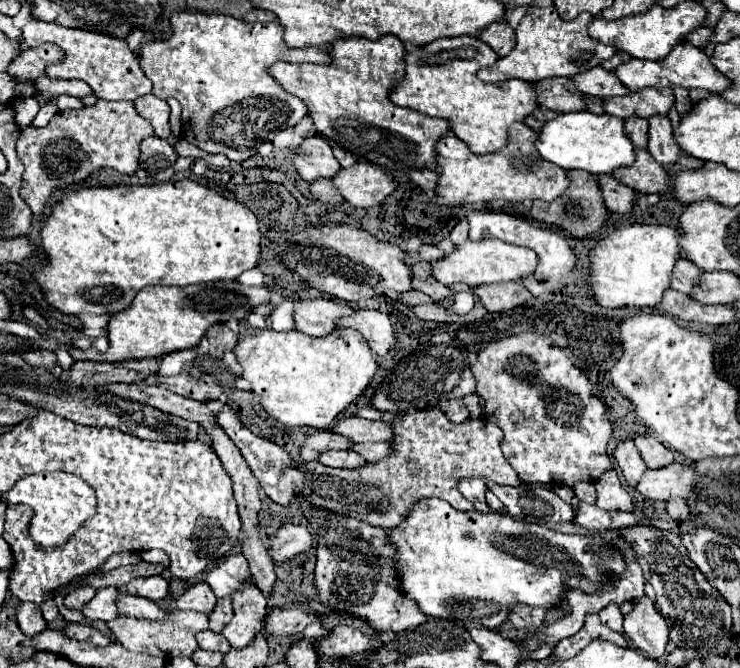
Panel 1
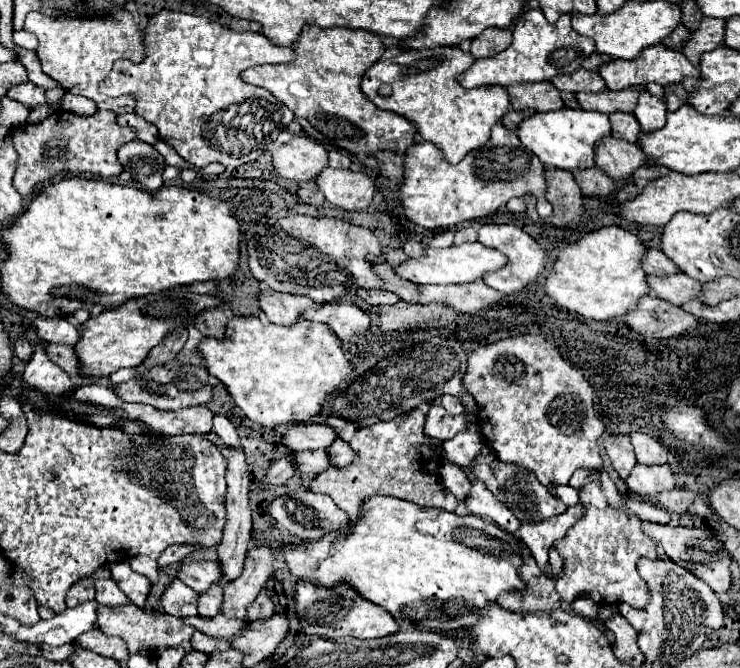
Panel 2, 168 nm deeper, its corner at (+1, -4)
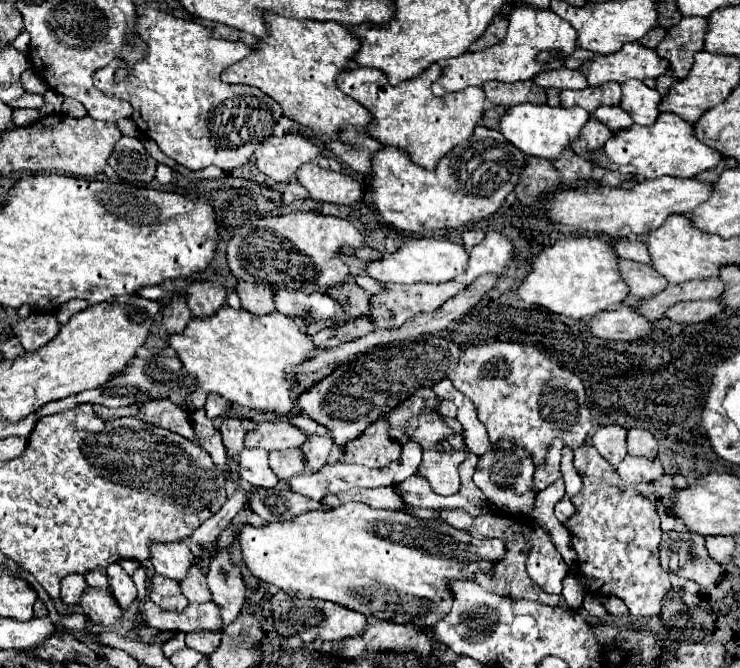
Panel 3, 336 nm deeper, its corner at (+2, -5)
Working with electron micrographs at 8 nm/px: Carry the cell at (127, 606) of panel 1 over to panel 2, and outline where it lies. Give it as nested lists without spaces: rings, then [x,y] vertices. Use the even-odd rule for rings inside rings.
[[[101,579],[95,583],[95,599],[97,603],[105,605],[105,607],[121,607],[129,603],[129,597],[117,587],[117,583],[113,583],[113,579]]]

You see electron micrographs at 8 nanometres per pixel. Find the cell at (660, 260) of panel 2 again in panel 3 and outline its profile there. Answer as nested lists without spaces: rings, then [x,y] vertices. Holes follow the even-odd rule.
[[[620,238],[620,240],[614,244],[614,252],[616,252],[620,258],[636,260],[636,262],[642,262],[642,264],[648,264],[648,262],[650,262],[650,258],[648,258],[648,248],[646,248],[646,244],[642,244],[640,240]]]

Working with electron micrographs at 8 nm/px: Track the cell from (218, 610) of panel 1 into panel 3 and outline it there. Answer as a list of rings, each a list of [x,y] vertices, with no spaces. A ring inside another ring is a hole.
[[[196,564],[188,570],[188,576],[184,580],[180,580],[180,588],[190,602],[202,604],[202,602],[212,600],[212,594],[210,594],[208,584],[206,584],[206,576],[200,572],[200,568]]]

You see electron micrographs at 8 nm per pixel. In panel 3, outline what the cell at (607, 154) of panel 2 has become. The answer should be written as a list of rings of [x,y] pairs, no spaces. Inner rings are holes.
[[[592,116],[592,120],[588,120],[588,124],[584,124],[584,128],[580,130],[576,144],[572,144],[572,150],[586,158],[590,150],[602,148],[610,136],[612,136],[610,128],[606,128],[604,124],[600,124],[600,120],[596,120],[596,116]]]

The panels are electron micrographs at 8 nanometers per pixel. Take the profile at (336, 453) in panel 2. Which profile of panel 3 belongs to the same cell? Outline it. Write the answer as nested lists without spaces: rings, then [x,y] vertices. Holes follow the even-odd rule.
[[[308,434],[308,440],[300,446],[300,450],[304,452],[306,466],[316,472],[326,464],[328,454],[332,450],[332,440],[320,434]]]

